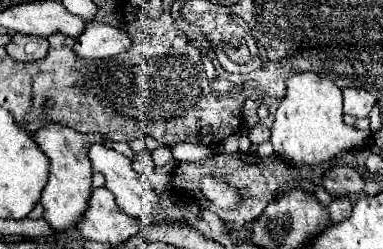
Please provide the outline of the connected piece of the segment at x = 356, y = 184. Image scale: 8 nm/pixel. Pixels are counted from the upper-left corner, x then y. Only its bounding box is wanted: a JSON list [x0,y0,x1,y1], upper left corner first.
[322,166,364,196]

